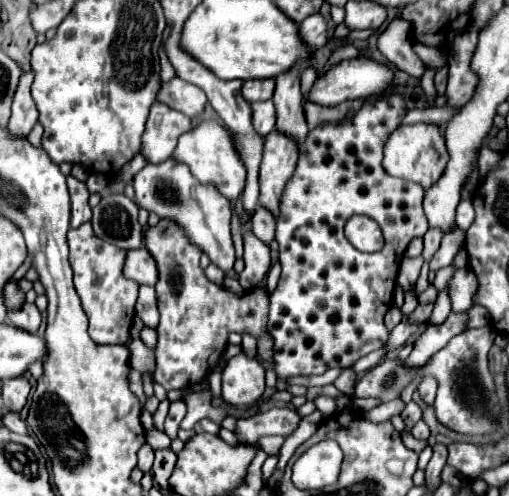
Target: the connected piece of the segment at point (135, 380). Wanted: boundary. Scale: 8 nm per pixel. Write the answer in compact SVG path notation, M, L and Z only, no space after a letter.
M132 370L132 372L130 372L130 390L138 396L138 400L142 402L142 408L144 408L146 394L144 394L144 390L142 390L142 374L140 374L140 372L136 372L136 370Z

